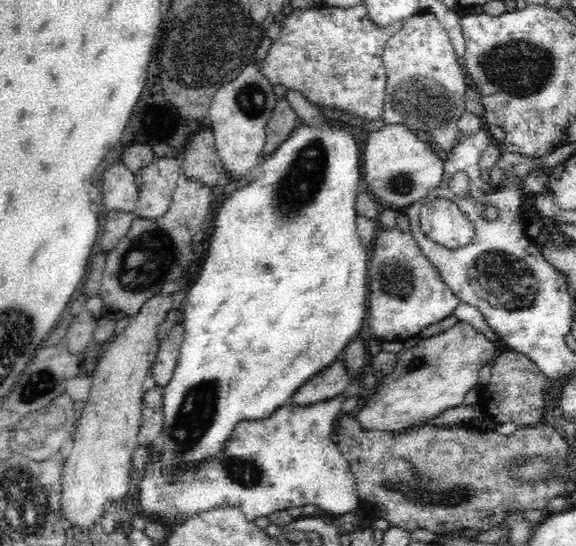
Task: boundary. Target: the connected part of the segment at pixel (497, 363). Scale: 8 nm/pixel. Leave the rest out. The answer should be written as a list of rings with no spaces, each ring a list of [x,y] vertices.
[[[504,351],[494,357],[492,375],[488,383],[480,387],[480,403],[490,413],[490,417],[498,421],[498,425],[514,423],[518,429],[536,427],[548,405],[544,399],[546,389],[550,389],[552,385],[556,385],[556,381],[550,381],[546,375],[542,375],[538,365],[530,357],[516,351]]]

